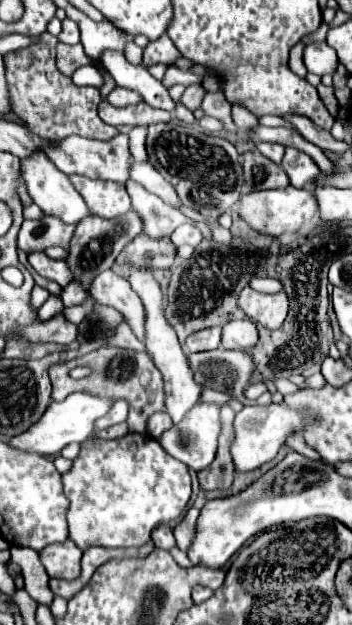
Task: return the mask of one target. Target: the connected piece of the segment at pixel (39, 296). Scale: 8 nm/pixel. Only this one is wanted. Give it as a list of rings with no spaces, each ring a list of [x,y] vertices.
[[[35,285],[31,292],[31,306],[33,309],[39,309],[49,297],[49,292],[38,285]]]

